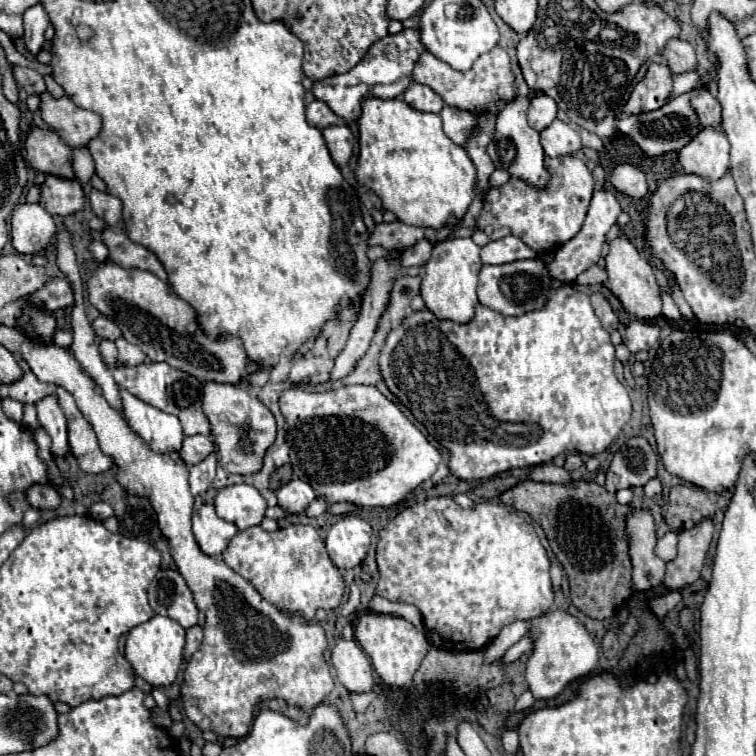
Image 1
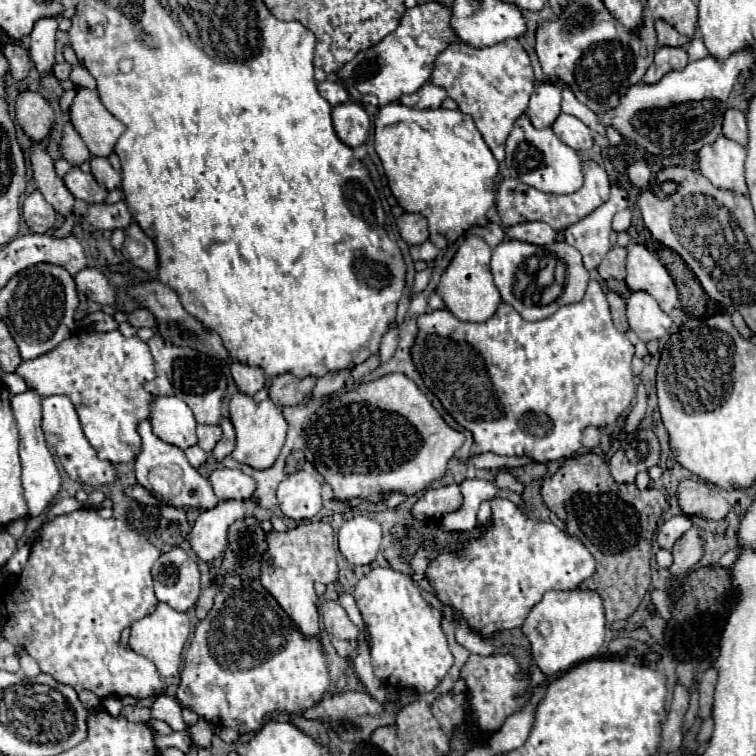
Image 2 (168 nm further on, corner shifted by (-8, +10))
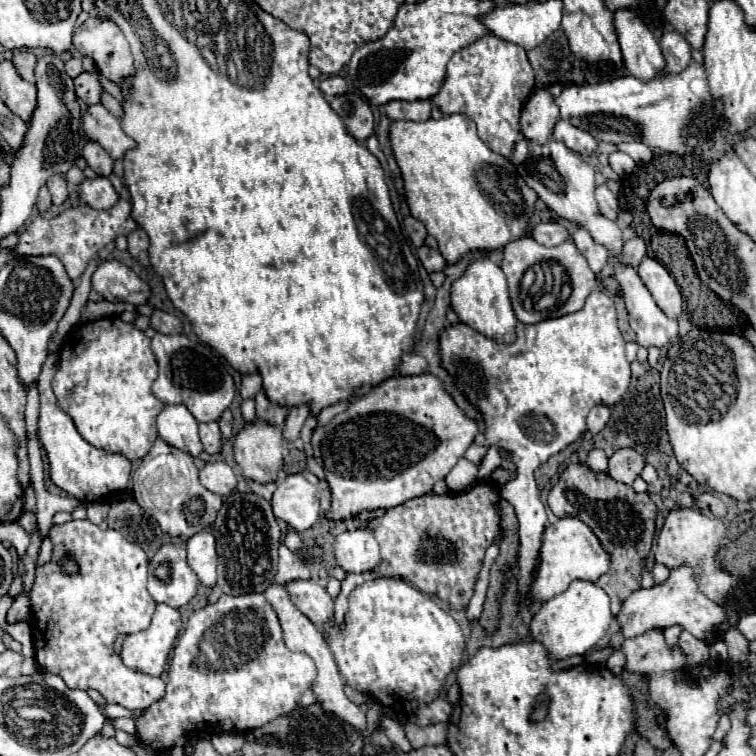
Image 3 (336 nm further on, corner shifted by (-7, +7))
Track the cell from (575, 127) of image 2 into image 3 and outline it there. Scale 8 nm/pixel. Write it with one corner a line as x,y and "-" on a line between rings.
559,120
555,124
553,138
557,142
563,142
569,150
573,150
577,154
583,154
583,156
589,156
589,154
593,154
597,150
597,140
589,132
583,132
579,128
575,128
567,120

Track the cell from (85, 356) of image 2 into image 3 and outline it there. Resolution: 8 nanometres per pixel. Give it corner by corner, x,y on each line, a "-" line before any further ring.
107,316
81,324
73,332
73,336
63,342
59,350
59,366
53,378
53,392
57,396
59,408
73,418
77,432
89,444
107,452
121,452
129,460
139,460
149,452
151,444
155,442
155,418
165,408
165,404
159,402
151,392
151,384
155,378
157,360
151,352
151,340
143,334
143,330
135,328
133,322
123,322
117,316

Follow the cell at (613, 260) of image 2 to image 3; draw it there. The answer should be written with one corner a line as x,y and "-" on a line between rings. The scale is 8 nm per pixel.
631,238
629,242
625,242
625,248
623,248
623,262
627,264
633,264
635,268
641,264
641,260
647,256
647,246
643,242
643,238

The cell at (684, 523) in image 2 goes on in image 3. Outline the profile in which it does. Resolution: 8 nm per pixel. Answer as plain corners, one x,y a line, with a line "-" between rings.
675,508
665,518
663,530
657,538
657,552
655,562
665,564
669,570
679,568
681,564
689,566
693,570
693,576
699,584
699,590
713,602
723,604
727,594
737,586
737,578
729,574
725,568
717,566
715,556
721,548
721,540
725,538
725,524
719,518
711,518
701,514
693,508

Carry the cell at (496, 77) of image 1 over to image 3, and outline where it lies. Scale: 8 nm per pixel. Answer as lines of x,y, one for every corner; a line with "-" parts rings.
483,36
475,44
459,50
447,64
443,88
433,98
443,114
465,114
477,124
479,138
497,154
509,156
519,136
519,114
533,92
533,68
527,54
517,44
497,36

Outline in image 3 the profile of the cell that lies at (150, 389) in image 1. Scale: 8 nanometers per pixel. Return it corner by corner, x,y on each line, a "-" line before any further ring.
159,332
153,336
151,348
159,362
159,376
153,382
153,394
163,404
187,406
197,422
219,420
223,410
235,398
235,380
225,370
219,352
203,342
191,342
185,334
165,336

